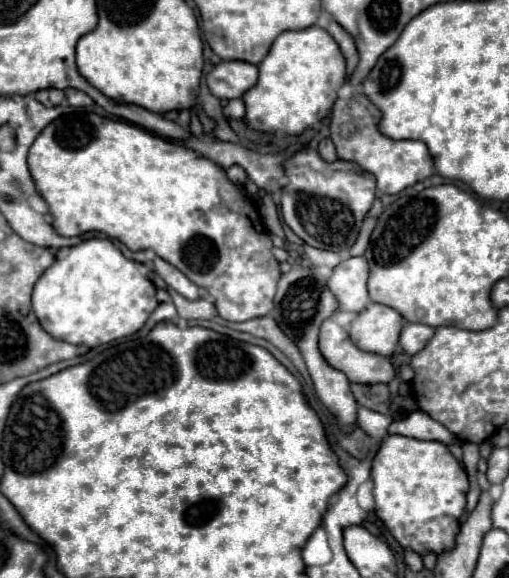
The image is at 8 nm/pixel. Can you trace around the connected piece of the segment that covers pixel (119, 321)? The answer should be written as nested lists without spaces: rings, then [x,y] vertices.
[[[90,238],[72,246],[64,258],[58,258],[36,280],[32,292],[32,308],[40,326],[56,340],[94,348],[130,334],[136,334],[158,306],[154,284],[146,278],[140,264],[124,258],[124,254],[108,238]]]

